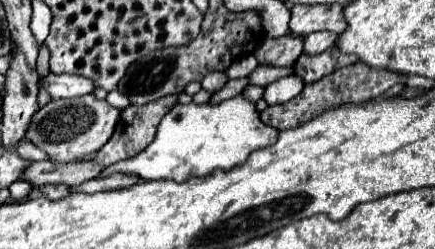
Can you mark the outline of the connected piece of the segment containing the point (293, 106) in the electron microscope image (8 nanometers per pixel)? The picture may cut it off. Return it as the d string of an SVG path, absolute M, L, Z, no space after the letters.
M357 61L353 65L347 65L347 67L333 71L331 75L327 75L327 77L315 81L315 83L305 85L305 89L297 97L293 97L291 101L267 107L261 113L261 121L269 127L279 129L279 131L289 129L289 127L297 127L297 125L309 121L309 119L313 119L315 115L319 115L319 111L323 113L325 109L335 107L335 105L343 105L343 103L365 103L369 99L385 95L395 85L405 85L405 83L407 83L405 75L399 75L399 73L393 73L393 71L387 71L387 69L379 69L379 67L373 69L367 63Z

